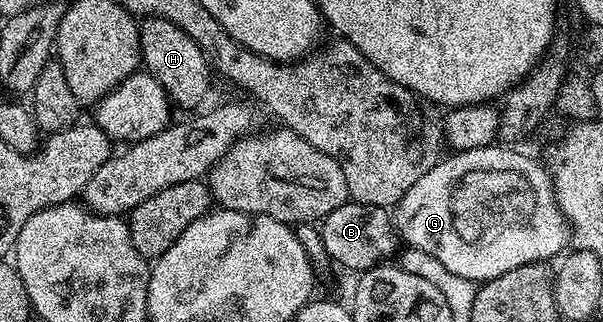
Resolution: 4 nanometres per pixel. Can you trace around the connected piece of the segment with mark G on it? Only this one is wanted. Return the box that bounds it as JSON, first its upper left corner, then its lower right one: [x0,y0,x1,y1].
[392,144,571,279]

